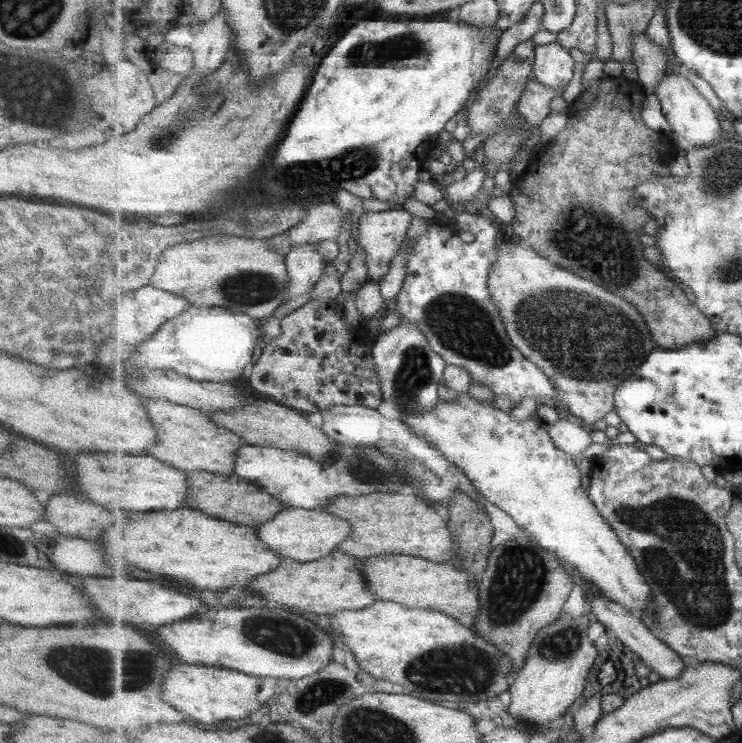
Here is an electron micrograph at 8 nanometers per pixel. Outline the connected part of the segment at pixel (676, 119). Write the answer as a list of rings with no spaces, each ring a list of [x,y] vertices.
[[[668,72],[667,76],[663,76],[660,85],[657,85],[656,96],[660,101],[662,114],[672,127],[672,132],[677,134],[683,149],[706,147],[725,136],[724,132],[721,131],[717,110],[709,104],[709,100],[705,96],[701,96],[701,92],[685,76]]]

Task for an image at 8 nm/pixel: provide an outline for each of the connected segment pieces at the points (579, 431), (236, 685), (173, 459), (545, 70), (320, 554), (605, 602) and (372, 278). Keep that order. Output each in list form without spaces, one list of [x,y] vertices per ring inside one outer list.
[[[560,419],[548,428],[556,445],[567,454],[583,454],[591,444],[591,429],[584,424]]]
[[[179,664],[177,668],[171,668],[163,688],[163,696],[165,700],[169,700],[169,704],[173,704],[181,712],[187,712],[203,726],[221,723],[223,720],[241,720],[253,714],[261,706],[257,694],[259,694],[257,680],[248,673],[224,667],[209,668],[191,664]]]
[[[143,398],[143,402],[149,408],[149,416],[153,416],[152,423],[158,432],[158,441],[149,447],[146,454],[151,454],[157,460],[185,472],[207,471],[218,475],[234,474],[236,454],[242,446],[247,445],[247,442],[237,433],[219,426],[201,410],[180,406],[165,398],[159,398],[159,400]]]
[[[561,43],[536,47],[534,75],[537,81],[550,87],[565,88],[575,74],[575,60]]]
[[[288,507],[278,512],[273,520],[263,523],[257,527],[257,534],[273,552],[283,559],[291,558],[303,563],[319,560],[335,550],[348,538],[351,530],[351,523],[333,513],[322,509],[298,509]]]
[[[584,581],[583,584],[586,599],[590,602],[589,612],[606,627],[607,632],[614,634],[629,650],[636,652],[644,664],[649,666],[655,674],[658,673],[661,679],[673,680],[682,677],[688,660],[673,650],[647,622],[643,622],[641,616],[614,601],[599,588],[595,590],[595,585],[590,586],[589,583]]]
[[[391,209],[379,212],[363,212],[354,225],[354,230],[358,232],[356,244],[360,246],[366,254],[364,264],[367,267],[367,282],[381,283],[385,276],[391,271],[392,260],[401,250],[405,237],[408,236],[408,230],[412,223],[413,214],[407,210]]]

